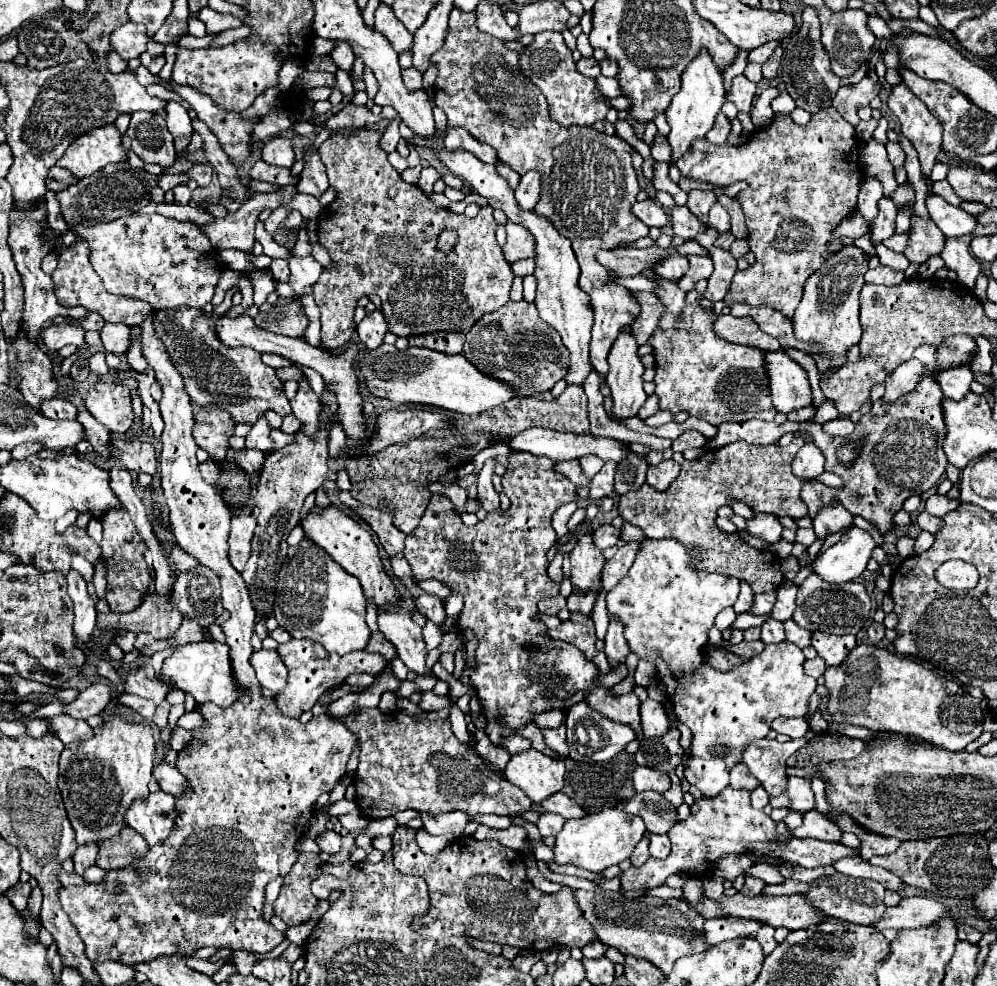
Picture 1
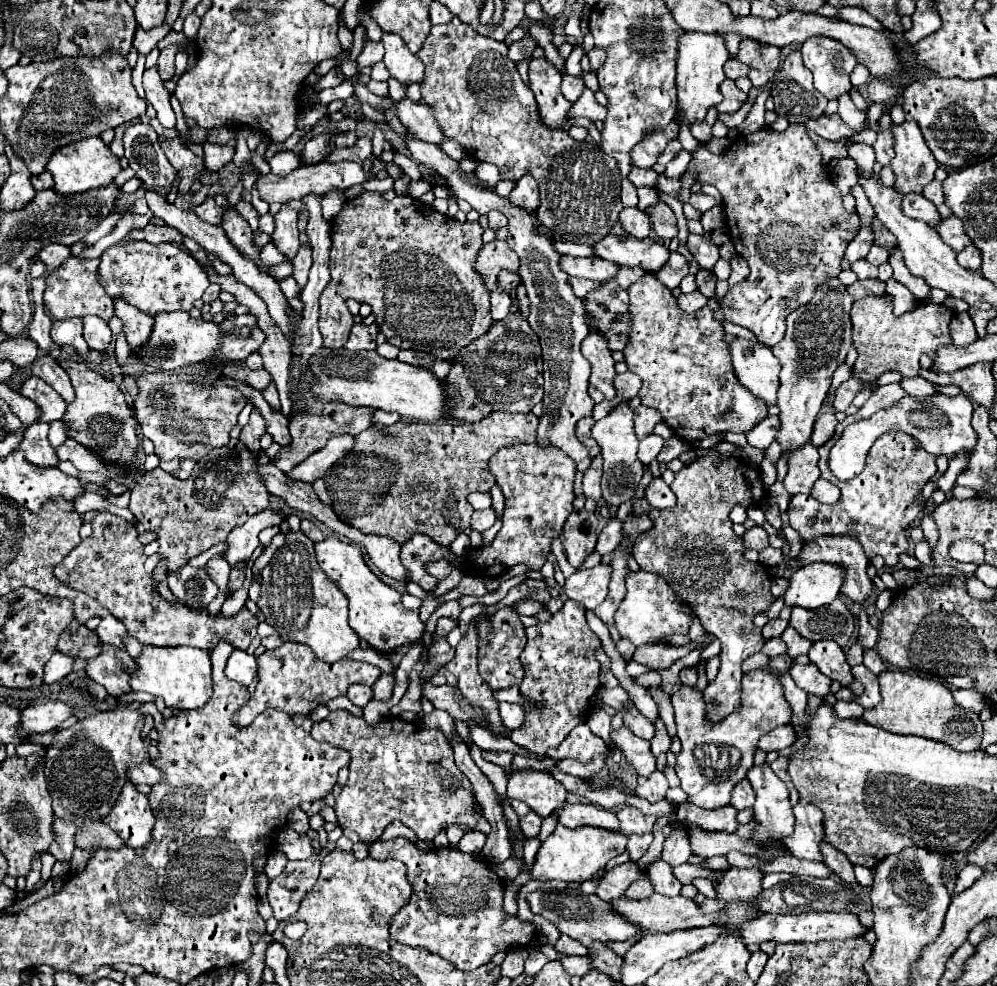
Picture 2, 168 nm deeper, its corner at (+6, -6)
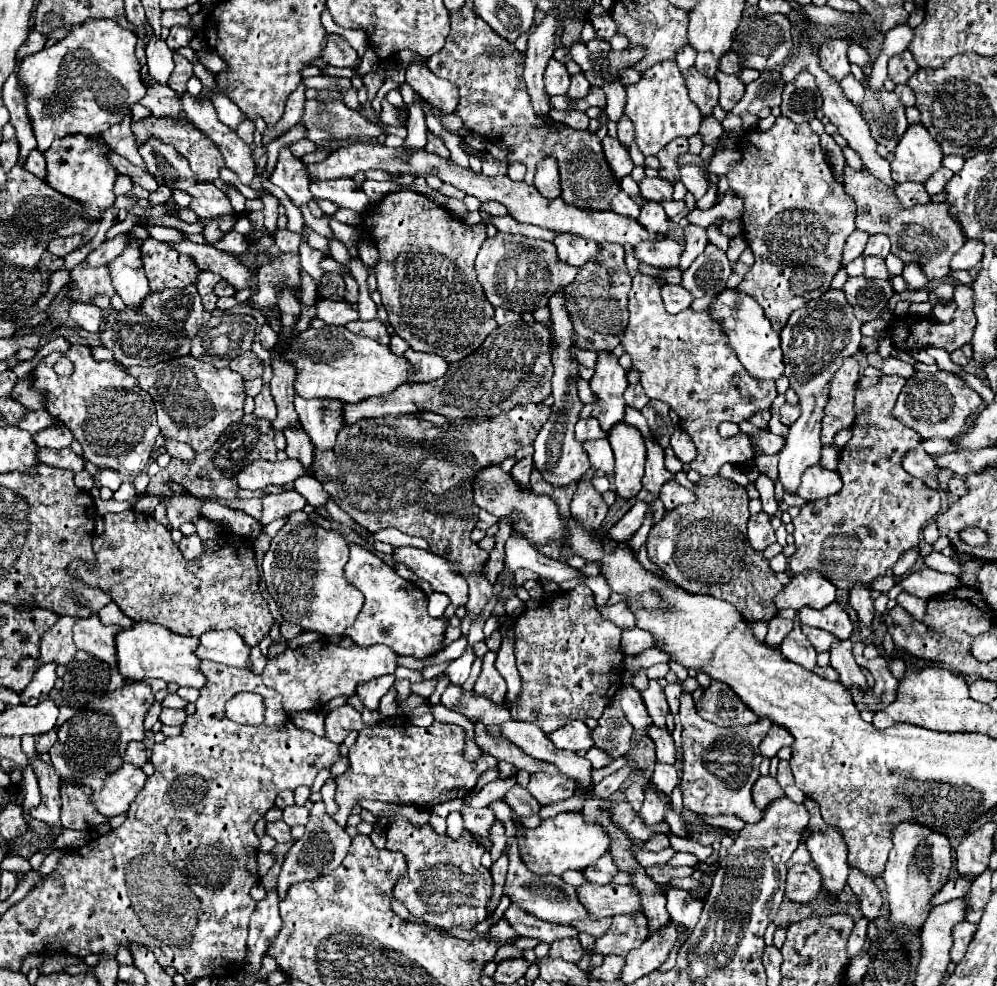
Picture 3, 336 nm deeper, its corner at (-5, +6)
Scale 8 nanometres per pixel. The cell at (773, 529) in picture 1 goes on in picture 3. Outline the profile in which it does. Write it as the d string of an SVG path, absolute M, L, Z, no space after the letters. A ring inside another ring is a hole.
M761 511L757 515L751 515L747 529L749 529L749 543L755 551L763 551L771 543L775 543L775 531L771 527L767 513Z

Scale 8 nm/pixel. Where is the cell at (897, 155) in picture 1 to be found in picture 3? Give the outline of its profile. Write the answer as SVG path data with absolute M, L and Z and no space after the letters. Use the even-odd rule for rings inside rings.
M865 73L863 81L865 97L861 103L861 115L867 121L871 135L877 143L885 145L889 153L897 147L903 133L907 131L907 119L905 119L905 105L897 99L897 95L891 91L871 91L869 89L869 73Z

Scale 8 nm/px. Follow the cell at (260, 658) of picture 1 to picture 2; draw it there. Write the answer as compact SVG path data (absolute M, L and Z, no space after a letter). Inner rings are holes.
M236 649L230 655L228 663L226 663L226 677L248 687L254 681L256 675L258 675L258 661L256 661L256 657L248 655L246 651Z

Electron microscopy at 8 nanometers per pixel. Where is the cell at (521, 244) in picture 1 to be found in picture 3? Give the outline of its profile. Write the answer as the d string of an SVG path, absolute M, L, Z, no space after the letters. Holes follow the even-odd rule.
M497 233L495 237L483 241L475 259L475 273L477 281L483 285L487 301L493 307L505 307L515 313L533 313L539 307L547 307L549 297L575 279L577 267L567 267L567 263L561 263L553 243L549 241Z

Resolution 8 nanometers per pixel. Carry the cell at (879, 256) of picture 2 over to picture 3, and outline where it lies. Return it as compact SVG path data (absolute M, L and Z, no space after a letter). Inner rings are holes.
M871 235L867 245L865 245L865 251L863 251L863 257L867 255L877 255L877 257L887 257L889 255L889 237L887 235Z

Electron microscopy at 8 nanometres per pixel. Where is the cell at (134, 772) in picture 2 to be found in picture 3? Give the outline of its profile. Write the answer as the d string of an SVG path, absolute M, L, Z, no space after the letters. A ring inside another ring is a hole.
M131 741L125 749L125 753L121 755L125 763L131 763L135 767L143 767L147 763L147 753L145 753L145 745L139 741Z

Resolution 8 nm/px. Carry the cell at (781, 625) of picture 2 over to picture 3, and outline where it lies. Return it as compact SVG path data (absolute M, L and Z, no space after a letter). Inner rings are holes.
M773 617L769 621L769 631L767 631L765 643L769 647L779 647L781 641L787 637L787 633L791 633L791 629L793 629L793 621L787 621L787 619L781 619L781 617Z

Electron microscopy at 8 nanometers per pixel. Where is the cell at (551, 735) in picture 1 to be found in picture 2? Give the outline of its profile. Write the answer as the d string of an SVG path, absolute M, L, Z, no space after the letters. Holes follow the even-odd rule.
M566 601L548 623L538 623L536 627L526 629L528 643L520 655L526 675L520 691L542 703L544 709L526 709L526 723L520 729L514 729L510 737L518 745L540 755L546 755L548 749L560 745L576 725L586 721L592 709L592 697L600 685L600 663L594 657L600 641L590 631L584 611L584 605Z

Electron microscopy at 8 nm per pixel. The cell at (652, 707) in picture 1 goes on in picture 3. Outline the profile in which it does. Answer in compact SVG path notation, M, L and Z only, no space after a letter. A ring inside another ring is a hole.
M633 687L619 689L619 693L615 695L615 699L621 703L621 709L623 709L623 713L625 713L625 719L627 719L635 729L643 729L643 727L649 727L649 725L653 723L637 689L633 689Z

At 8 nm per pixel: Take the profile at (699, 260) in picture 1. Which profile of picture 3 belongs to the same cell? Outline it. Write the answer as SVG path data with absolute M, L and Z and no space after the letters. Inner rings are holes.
M667 237L663 241L643 241L635 245L633 251L641 263L661 267L661 269L673 269L679 265L683 247L677 241Z

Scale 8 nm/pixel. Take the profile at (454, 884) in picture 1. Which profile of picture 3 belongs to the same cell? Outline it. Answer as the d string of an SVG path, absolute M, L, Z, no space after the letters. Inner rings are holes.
M395 817L387 827L387 849L403 853L407 861L407 877L401 877L393 889L393 895L409 909L413 917L433 923L441 929L461 927L473 929L487 919L487 901L493 891L493 879L479 859L485 853L483 845L469 833L459 839L437 835L427 823L413 827L405 817Z

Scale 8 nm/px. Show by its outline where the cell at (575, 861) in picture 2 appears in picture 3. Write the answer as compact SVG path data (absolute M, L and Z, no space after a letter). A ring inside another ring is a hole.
M559 813L551 819L543 819L539 827L525 829L517 833L517 845L521 861L533 873L561 875L569 869L585 869L593 865L607 849L611 839L603 833L599 825L587 825L579 813Z

